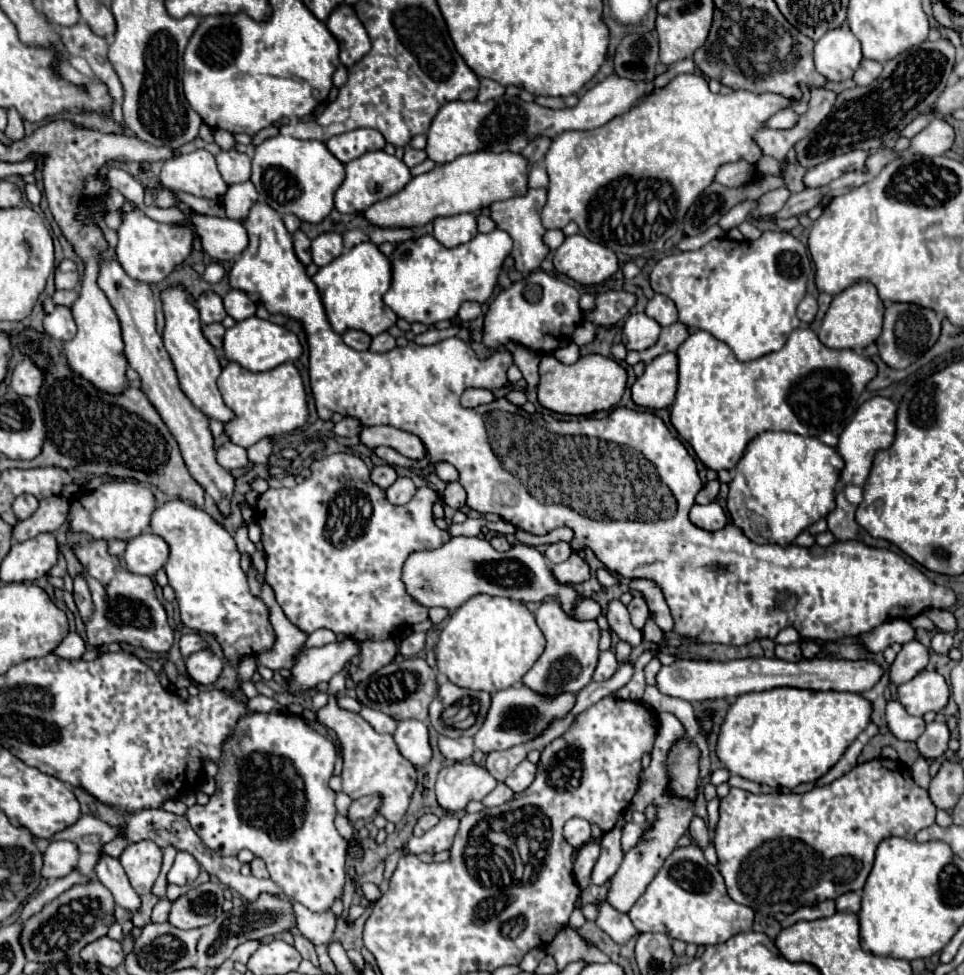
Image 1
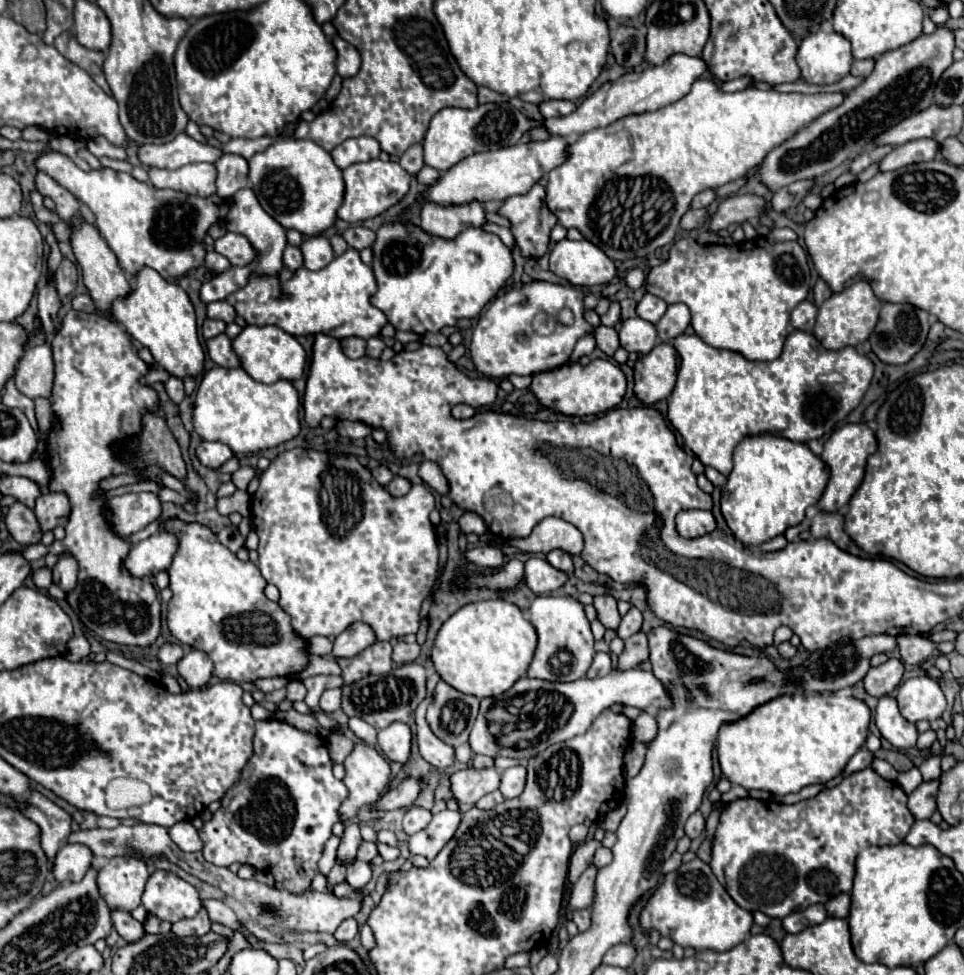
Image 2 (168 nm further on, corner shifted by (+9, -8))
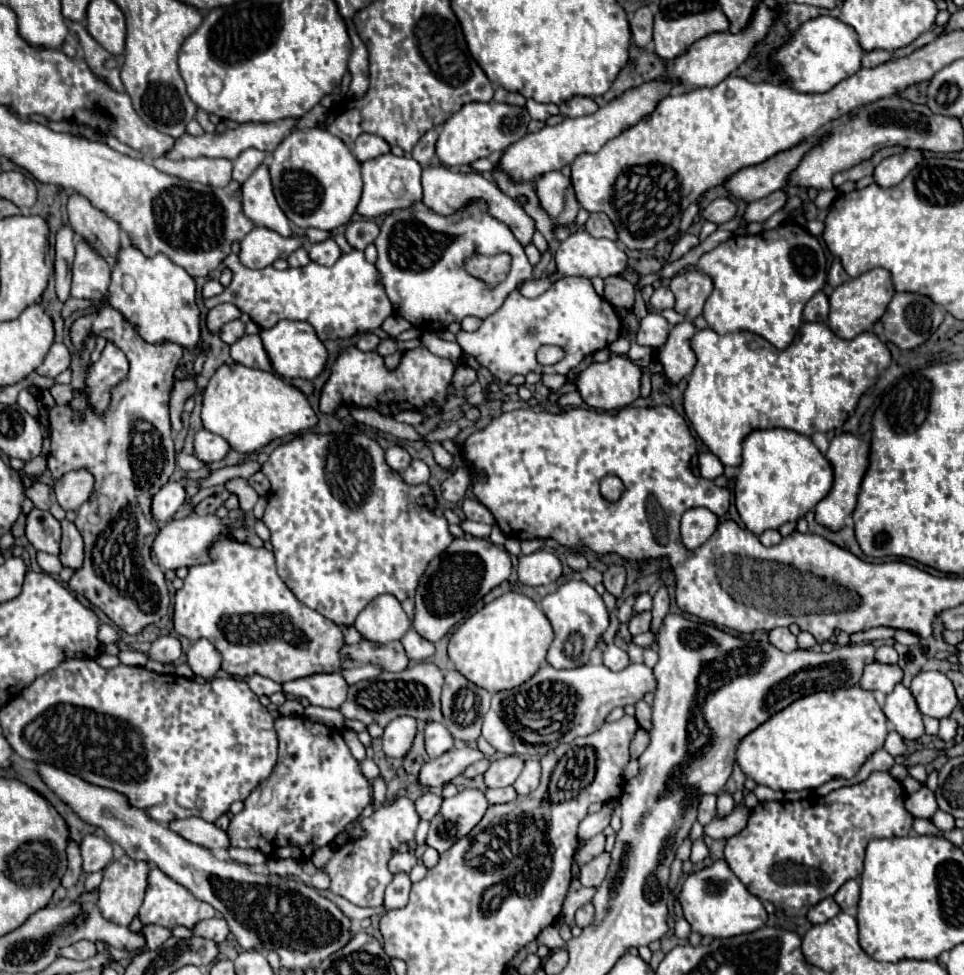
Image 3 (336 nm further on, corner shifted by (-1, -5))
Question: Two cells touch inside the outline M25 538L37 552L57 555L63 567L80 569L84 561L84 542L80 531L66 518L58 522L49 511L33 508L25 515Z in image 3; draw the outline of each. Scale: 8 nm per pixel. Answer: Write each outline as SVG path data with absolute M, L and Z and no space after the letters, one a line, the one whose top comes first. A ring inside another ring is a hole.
M33 508L25 515L25 538L37 552L42 551L59 556L61 544L61 523L49 513Z
M66 518L61 523L61 544L59 558L63 567L80 569L84 561L84 542L80 531Z

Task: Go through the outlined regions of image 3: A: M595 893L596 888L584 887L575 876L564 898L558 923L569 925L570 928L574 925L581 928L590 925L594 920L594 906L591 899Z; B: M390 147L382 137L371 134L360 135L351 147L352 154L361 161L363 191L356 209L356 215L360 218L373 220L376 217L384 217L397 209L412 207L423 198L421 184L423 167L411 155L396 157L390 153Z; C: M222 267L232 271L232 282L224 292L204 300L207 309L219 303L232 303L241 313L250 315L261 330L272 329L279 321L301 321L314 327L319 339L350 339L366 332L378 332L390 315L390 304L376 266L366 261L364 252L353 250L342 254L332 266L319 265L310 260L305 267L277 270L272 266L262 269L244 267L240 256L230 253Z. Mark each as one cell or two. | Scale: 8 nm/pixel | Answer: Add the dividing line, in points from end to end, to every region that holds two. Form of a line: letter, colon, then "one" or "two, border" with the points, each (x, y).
A: two, border (590, 902), (586, 902), (575, 912), (575, 924)
B: two, border (389, 153), (385, 152), (361, 162)
C: one

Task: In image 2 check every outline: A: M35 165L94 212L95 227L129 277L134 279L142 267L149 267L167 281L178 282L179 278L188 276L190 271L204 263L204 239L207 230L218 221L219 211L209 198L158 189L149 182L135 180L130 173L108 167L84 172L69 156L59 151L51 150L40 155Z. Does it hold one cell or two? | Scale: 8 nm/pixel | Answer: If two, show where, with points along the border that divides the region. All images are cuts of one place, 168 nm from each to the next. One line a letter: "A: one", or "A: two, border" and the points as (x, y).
A: one

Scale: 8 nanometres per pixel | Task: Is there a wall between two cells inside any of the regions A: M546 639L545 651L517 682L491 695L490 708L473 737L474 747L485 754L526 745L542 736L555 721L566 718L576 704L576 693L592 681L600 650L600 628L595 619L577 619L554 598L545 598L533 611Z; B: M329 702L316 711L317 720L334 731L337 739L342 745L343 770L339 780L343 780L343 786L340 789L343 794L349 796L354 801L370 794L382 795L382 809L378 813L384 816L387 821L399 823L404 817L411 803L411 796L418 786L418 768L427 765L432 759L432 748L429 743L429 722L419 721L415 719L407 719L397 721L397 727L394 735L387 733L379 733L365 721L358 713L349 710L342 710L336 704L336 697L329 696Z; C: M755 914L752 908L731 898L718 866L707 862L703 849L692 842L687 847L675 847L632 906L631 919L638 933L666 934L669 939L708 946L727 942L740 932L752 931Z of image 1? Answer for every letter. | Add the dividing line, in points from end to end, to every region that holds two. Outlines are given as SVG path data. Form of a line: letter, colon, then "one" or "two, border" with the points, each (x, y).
A: two, border (522, 680), (526, 685), (540, 693), (555, 694), (563, 690), (570, 690), (575, 693)
B: two, border (394, 735), (396, 748), (417, 769)
C: one

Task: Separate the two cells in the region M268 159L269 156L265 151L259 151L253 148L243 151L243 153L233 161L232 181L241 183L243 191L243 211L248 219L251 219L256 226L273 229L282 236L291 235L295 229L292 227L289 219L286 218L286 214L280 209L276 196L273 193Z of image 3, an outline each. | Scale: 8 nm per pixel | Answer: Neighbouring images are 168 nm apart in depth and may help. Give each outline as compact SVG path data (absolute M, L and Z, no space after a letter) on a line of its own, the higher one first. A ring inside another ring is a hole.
M248 149L243 151L236 160L233 161L232 181L244 184L250 175L256 171L256 168L265 161L268 161L269 156L265 151L259 151L256 149Z
M268 161L256 168L250 178L241 184L243 211L256 226L273 229L282 236L294 232L286 214L282 212L273 193Z

